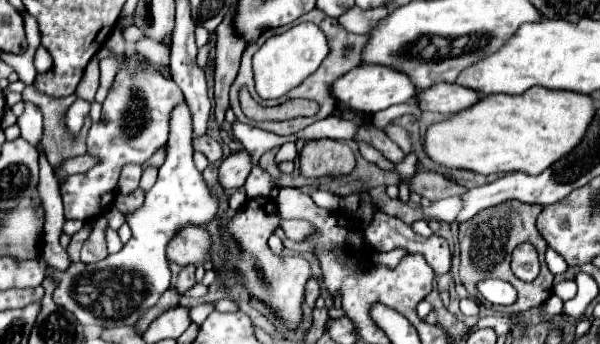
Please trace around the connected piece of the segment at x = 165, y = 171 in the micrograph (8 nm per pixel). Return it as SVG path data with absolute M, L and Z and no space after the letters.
M180 102L170 114L170 136L164 164L158 170L158 180L146 194L144 206L140 206L136 214L124 216L132 230L130 242L124 244L118 254L110 254L96 264L70 262L64 272L46 266L46 278L50 278L56 286L52 294L54 302L74 314L80 324L96 324L102 328L134 326L170 286L170 268L168 260L164 260L164 250L176 230L190 222L206 224L216 216L218 200L212 196L202 174L196 170L192 152L192 114L188 104Z

